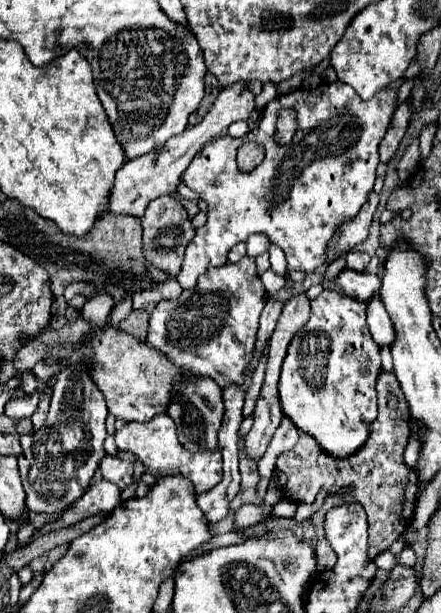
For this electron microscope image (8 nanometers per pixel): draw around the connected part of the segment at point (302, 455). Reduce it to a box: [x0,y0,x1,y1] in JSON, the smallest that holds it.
[276,369,418,571]

